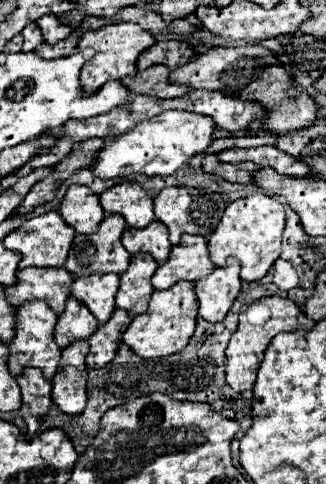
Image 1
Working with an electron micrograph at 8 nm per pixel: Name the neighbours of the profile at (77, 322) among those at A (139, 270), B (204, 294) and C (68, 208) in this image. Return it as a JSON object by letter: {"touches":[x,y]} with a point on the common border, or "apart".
{"A":"apart","B":"apart","C":"apart"}

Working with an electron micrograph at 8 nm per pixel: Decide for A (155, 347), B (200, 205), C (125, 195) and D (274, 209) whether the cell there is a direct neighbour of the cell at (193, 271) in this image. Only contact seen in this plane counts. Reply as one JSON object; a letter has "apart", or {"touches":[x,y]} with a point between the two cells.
{"A":{"touches":[174,284]},"B":{"touches":[191,234]},"C":"apart","D":{"touches":[209,253]}}

